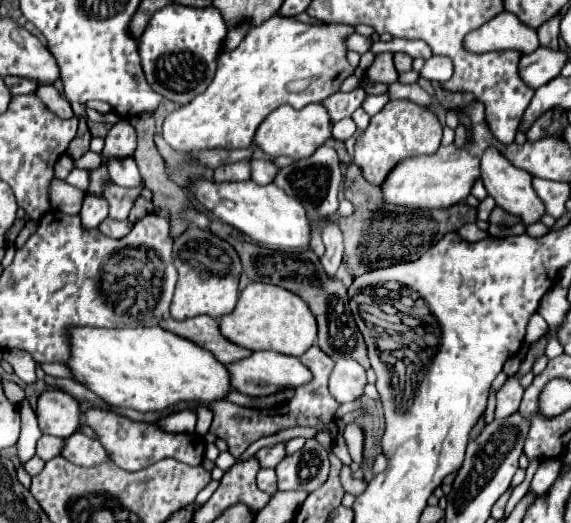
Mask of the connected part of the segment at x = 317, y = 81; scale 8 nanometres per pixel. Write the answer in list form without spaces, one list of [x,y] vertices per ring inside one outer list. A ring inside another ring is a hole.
[[[271,16],[257,28],[249,28],[235,50],[219,56],[217,74],[209,88],[165,118],[161,128],[163,140],[177,152],[249,148],[257,126],[281,104],[303,108],[339,90],[341,76],[345,80],[353,74],[343,44],[349,34],[353,34],[353,26],[311,26],[281,16]]]

